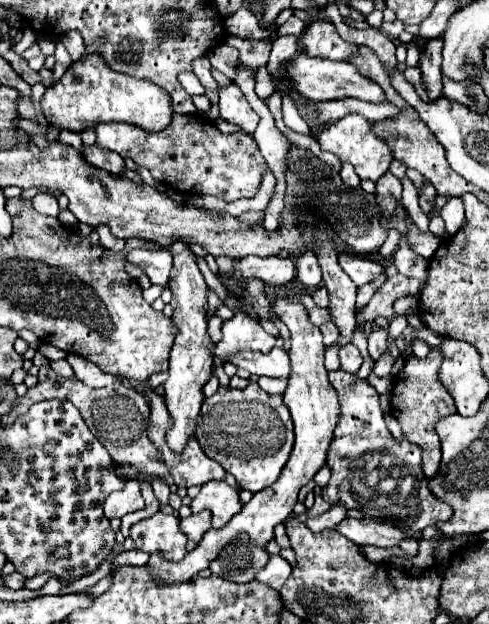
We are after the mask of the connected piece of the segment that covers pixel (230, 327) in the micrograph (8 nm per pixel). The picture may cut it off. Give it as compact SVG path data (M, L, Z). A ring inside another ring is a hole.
M235 310L231 320L223 322L223 340L215 346L215 356L219 360L229 360L241 350L269 352L275 346L275 338L263 330L259 320L245 310Z

